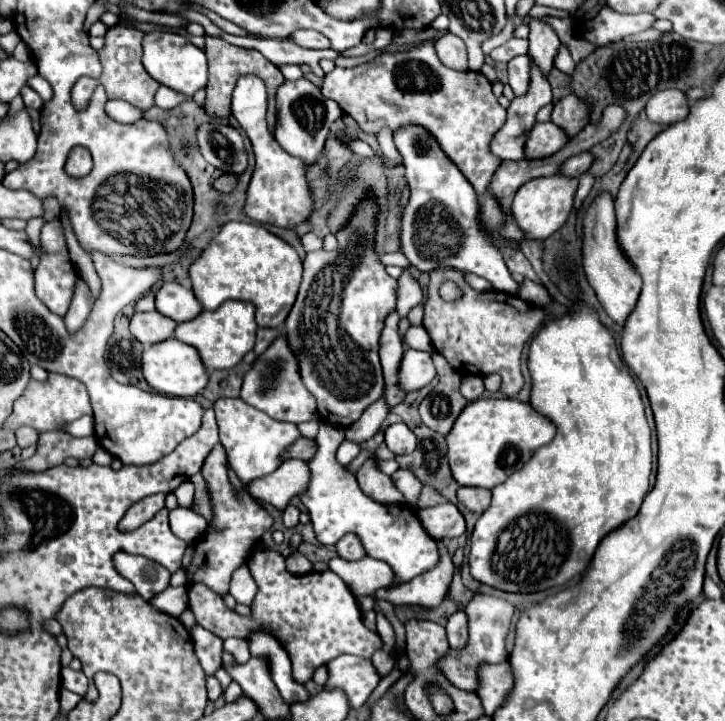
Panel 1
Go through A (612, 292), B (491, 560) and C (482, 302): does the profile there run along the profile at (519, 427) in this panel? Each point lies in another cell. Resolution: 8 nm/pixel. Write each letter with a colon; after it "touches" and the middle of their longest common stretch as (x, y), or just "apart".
A: apart
B: touches (537, 448)
C: touches (506, 396)

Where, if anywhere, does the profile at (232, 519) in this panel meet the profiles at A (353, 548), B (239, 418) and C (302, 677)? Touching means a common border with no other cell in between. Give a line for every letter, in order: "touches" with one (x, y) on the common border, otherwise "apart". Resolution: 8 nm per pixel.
A: apart
B: touches (224, 450)
C: touches (207, 586)

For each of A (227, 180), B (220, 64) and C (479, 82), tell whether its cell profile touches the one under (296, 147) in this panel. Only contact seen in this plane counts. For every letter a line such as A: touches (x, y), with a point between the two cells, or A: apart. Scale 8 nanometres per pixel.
A: apart
B: touches (275, 105)
C: touches (332, 100)

